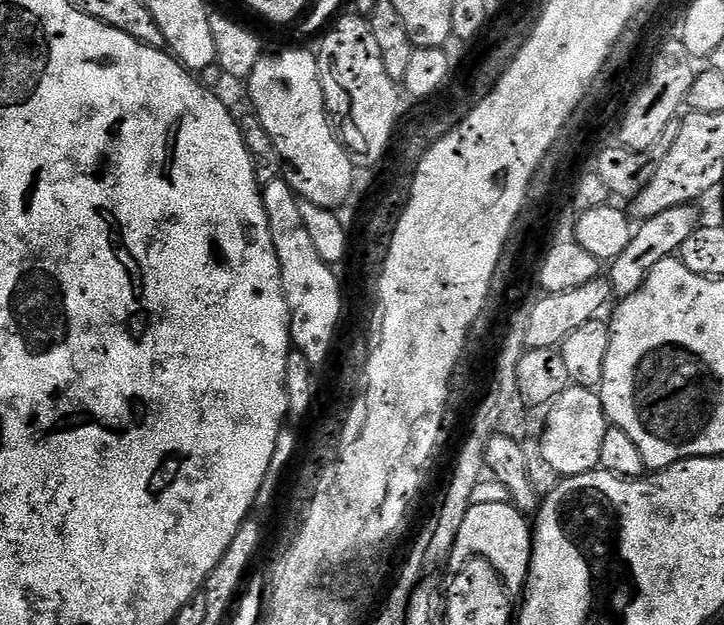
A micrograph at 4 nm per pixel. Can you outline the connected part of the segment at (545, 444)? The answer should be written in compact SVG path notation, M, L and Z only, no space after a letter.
M570 386L562 394L558 394L558 398L552 401L547 412L544 436L539 437L540 450L546 462L560 478L593 471L600 463L602 438L606 438L610 427L599 391Z

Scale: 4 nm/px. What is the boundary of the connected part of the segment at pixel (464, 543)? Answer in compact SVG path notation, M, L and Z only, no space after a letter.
M509 501L470 504L454 539L451 563L463 566L474 559L485 560L499 574L509 593L523 593L528 586L533 531L529 517Z

